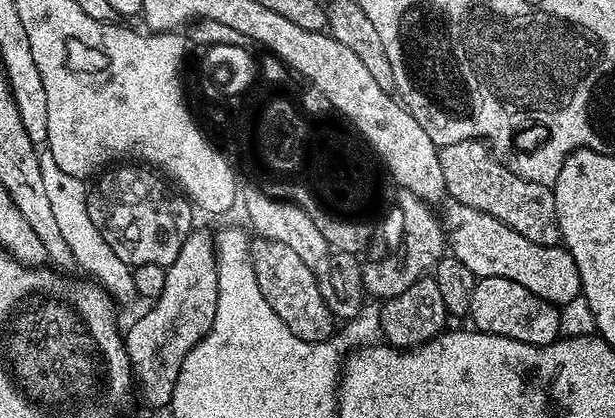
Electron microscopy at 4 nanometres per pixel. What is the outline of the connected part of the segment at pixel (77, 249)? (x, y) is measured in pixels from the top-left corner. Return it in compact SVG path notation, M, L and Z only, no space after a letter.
M44 152L40 154L40 167L42 168L42 181L46 187L46 197L50 200L50 209L54 211L54 220L58 223L58 229L62 231L62 240L70 247L72 261L78 267L85 270L91 281L100 283L107 294L111 294L117 303L124 302L127 298L137 297L132 279L132 271L124 265L118 256L114 256L114 248L106 244L103 234L90 220L88 211L88 191L85 179L66 176L58 164L54 164L54 156Z

